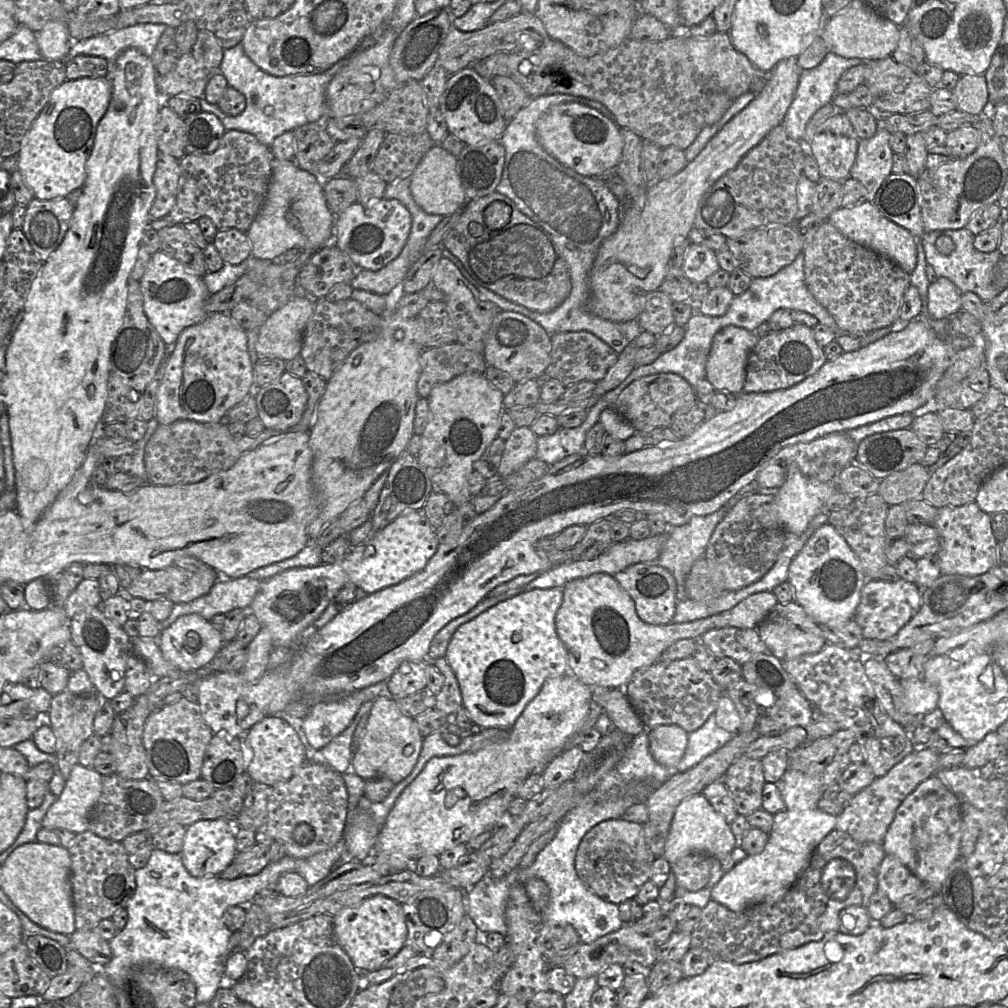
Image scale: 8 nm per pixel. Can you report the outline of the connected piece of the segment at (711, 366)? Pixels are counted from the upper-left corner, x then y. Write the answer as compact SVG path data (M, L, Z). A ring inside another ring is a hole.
M729 325L718 331L706 362L705 379L717 391L741 394L748 357L757 342L758 338L753 332L739 326Z

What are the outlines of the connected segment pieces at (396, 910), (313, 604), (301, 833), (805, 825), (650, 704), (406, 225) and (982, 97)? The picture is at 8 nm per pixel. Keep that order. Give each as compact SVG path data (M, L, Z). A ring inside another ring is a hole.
M374 895L355 906L343 908L333 918L336 939L358 970L378 969L405 945L405 917L401 904L394 899Z
M406 511L380 531L373 532L364 543L353 547L340 561L334 564L293 568L261 581L261 587L248 611L257 617L261 628L266 627L270 631L274 647L290 646L300 633L317 620L331 602L334 602L338 592L347 584L353 584L367 594L373 594L384 588L397 585L423 570L439 546L435 531L422 511ZM368 546L375 548L375 555L372 557L364 557Z
M306 762L288 781L268 789L267 820L274 840L280 842L287 856L308 858L332 848L344 837L347 825L348 792L342 774L327 765Z
M788 768L777 783L783 801L783 808L773 815L773 826L768 841L762 852L748 855L728 872L711 891L711 899L733 912L741 912L748 907L759 904L773 904L783 899L789 889L807 868L810 857L820 842L836 828L837 816L827 814L818 808L824 786L820 778L815 778L795 769Z
M692 656L674 661L658 660L636 671L624 687L624 692L646 729L676 725L687 733L700 728L715 713L722 695L722 689L711 673L702 670Z
M397 199L355 202L336 216L333 243L348 254L356 266L377 271L401 252L408 239L411 224L409 210Z
M962 75L952 90L956 110L979 116L988 102L985 76Z

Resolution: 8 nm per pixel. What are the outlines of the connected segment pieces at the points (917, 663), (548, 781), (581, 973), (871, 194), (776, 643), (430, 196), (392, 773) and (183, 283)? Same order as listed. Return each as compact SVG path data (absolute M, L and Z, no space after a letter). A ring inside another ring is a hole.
M927 638L914 646L898 649L884 657L891 673L899 680L922 678L923 665L932 655L937 638Z
M572 745L555 756L542 772L544 789L553 789L572 779L584 752L579 745Z
M625 924L616 932L600 937L592 943L581 943L577 951L563 963L562 967L577 979L597 976L610 964L624 965L627 962L639 962L651 967L657 961L657 945L650 935L640 934L630 924Z
M879 128L876 134L859 141L855 162L850 170L850 178L858 180L866 190L866 200L873 202L883 181L892 173L892 157L894 152L890 147L891 133Z
M795 600L786 604L777 603L758 625L757 630L760 638L767 647L767 651L781 661L804 654L816 653L828 643L821 626L815 622Z
M434 144L426 152L410 180L410 190L415 202L429 214L450 215L463 208L468 200L457 172L457 157L439 144Z
M379 696L374 700L362 738L353 752L351 771L364 780L386 778L396 785L415 767L423 739L416 721L399 710L395 698Z
M161 250L151 255L145 273L140 279L140 286L144 298L144 311L167 346L175 345L180 333L185 328L198 324L207 317L204 303L211 294L203 281L203 277L192 274L182 263Z

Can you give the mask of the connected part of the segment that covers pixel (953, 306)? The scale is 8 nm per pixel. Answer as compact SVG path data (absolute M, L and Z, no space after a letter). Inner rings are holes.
M937 277L928 287L928 315L932 319L942 319L958 313L961 311L961 293L950 279Z

